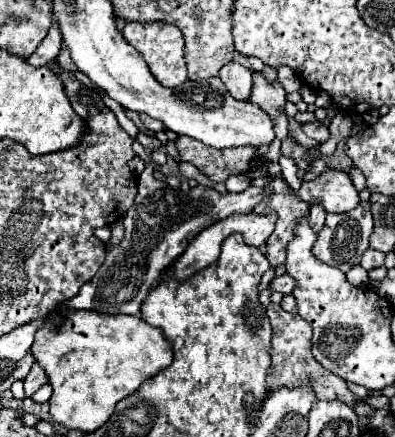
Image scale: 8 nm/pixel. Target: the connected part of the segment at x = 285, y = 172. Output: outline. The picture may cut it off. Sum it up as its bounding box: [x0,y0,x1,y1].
[279,155,301,187]

